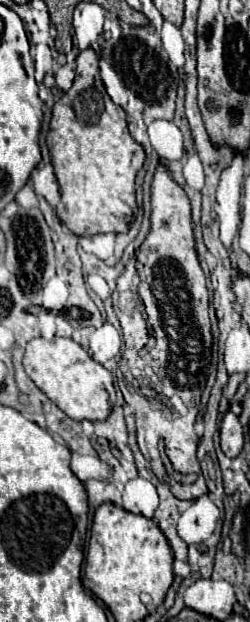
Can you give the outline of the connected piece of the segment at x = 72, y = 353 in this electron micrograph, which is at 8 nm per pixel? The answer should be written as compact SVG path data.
M33 338L27 344L25 358L23 358L25 372L35 382L35 386L55 402L69 418L73 420L107 420L111 414L114 396L116 393L114 379L99 362L95 362L75 340L71 338Z

